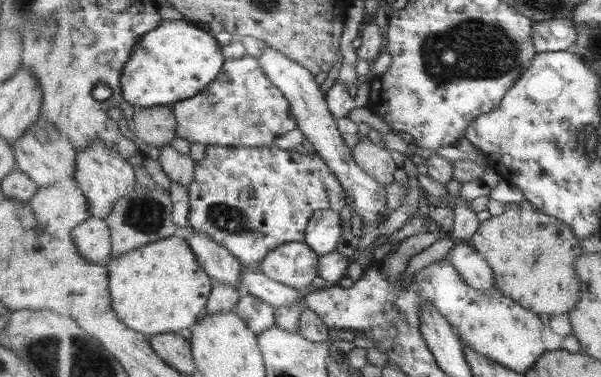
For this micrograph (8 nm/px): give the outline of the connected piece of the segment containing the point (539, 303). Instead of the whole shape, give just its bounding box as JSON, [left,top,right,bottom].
[469,201,584,317]

